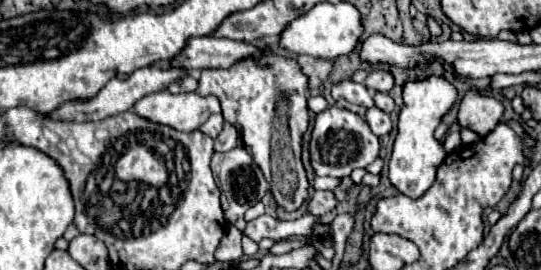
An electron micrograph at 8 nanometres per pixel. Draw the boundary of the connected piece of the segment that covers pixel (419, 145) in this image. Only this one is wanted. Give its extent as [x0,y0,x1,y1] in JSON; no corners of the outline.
[389,76,457,198]

